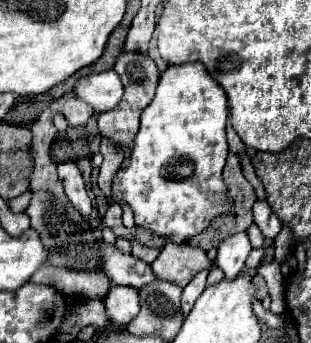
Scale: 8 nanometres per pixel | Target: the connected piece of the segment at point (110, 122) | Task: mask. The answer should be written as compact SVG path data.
M122 52L118 56L118 60L114 64L114 70L120 74L122 84L126 88L124 90L124 100L120 102L120 108L114 108L110 112L102 112L98 116L98 130L100 130L102 138L112 140L114 144L122 146L124 150L132 150L134 138L136 138L136 132L138 132L140 114L154 98L160 72L158 72L158 68L156 68L156 64L154 64L154 60L150 56L146 56L146 54L126 54L126 52Z

